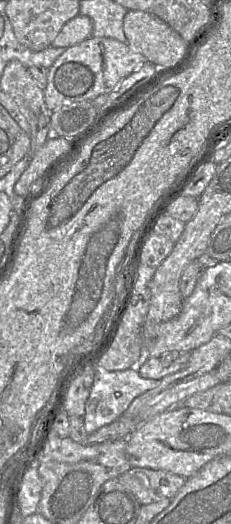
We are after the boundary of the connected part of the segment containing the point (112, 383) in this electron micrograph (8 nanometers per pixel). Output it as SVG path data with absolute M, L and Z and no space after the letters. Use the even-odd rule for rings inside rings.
M95 364L94 371L94 381L85 404L83 417L84 427L88 434L117 420L137 396L159 384L159 380L143 378L136 367L121 371L108 371Z

